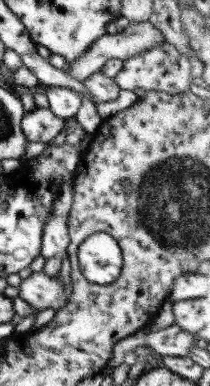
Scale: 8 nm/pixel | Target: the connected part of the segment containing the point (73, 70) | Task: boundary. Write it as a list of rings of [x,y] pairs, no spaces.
[[[130,22],[124,30],[114,35],[101,35],[85,55],[66,67],[66,71],[74,79],[84,82],[93,73],[102,71],[107,61],[119,59],[125,62],[131,57],[161,46],[163,41],[163,32],[153,26],[153,23]]]

